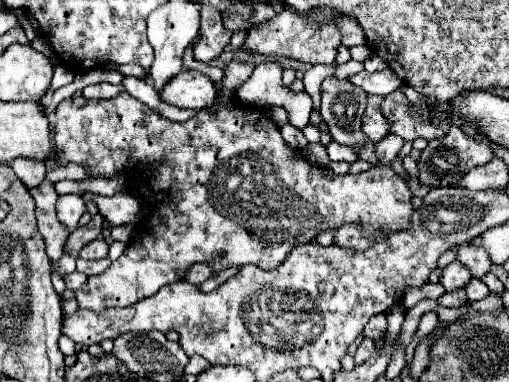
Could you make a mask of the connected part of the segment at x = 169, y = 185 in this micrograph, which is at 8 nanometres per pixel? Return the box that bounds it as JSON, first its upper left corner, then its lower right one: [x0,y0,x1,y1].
[53,60,413,312]

